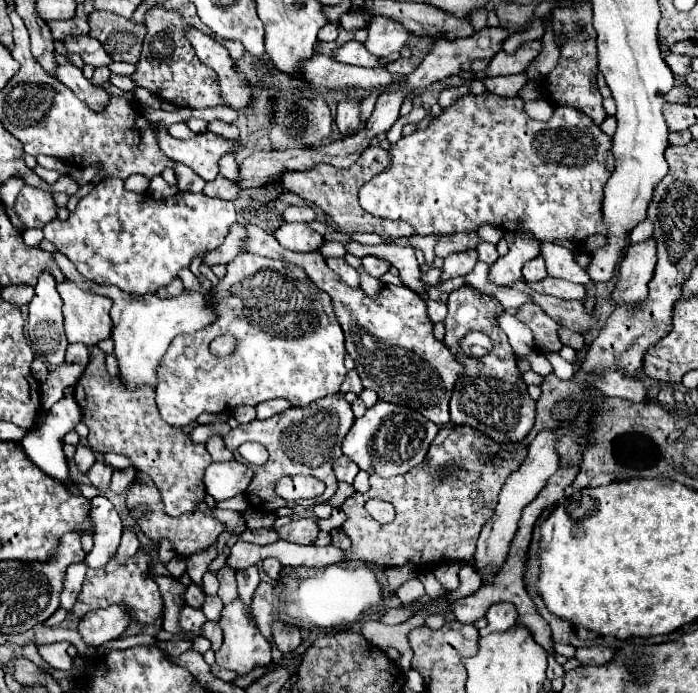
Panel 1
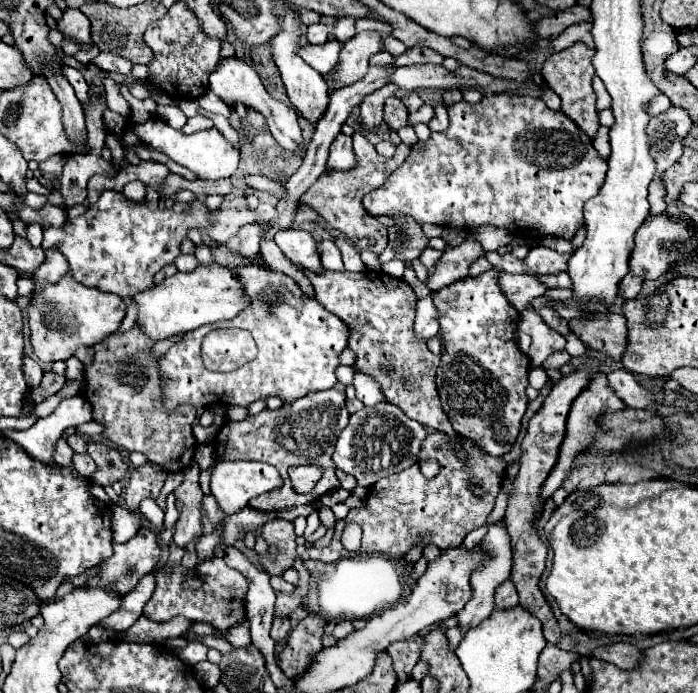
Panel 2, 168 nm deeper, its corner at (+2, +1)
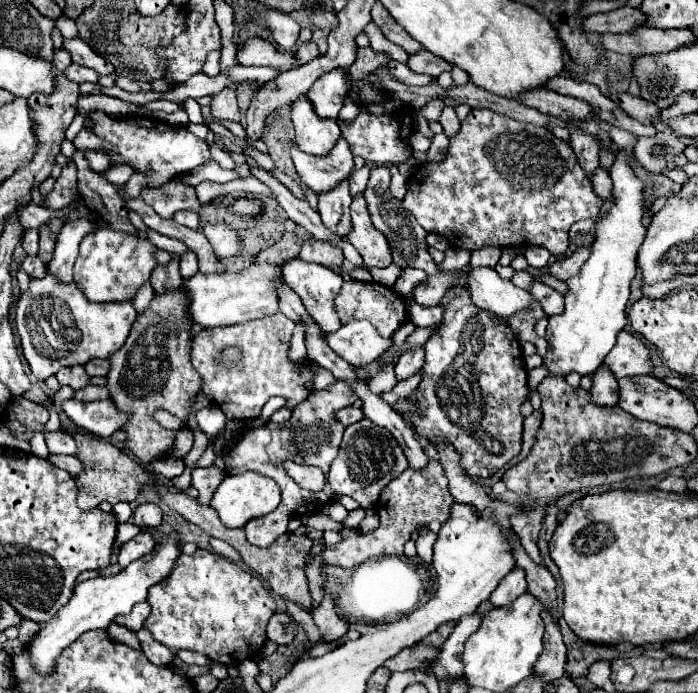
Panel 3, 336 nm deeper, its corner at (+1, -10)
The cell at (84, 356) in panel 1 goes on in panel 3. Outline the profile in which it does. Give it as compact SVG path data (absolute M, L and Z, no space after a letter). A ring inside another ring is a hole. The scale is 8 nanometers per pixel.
M92 359L84 365L84 369L90 377L106 377L110 371L110 361L108 359Z

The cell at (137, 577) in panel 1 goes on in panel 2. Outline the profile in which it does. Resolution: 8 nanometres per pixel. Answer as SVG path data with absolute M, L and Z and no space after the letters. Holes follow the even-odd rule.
M141 528L137 532L137 536L133 536L129 542L113 544L113 556L99 564L99 574L91 576L85 582L85 586L101 586L101 588L107 588L119 596L125 596L127 592L135 590L135 586L139 584L139 580L145 574L151 574L155 570L159 560L161 560L161 548L157 542L157 534L149 528Z

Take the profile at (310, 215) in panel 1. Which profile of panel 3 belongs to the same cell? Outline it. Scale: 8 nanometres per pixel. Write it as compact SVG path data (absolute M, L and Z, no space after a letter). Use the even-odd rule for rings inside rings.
M206 225L202 231L210 239L210 245L218 257L234 257L240 253L242 239L234 229L226 225Z

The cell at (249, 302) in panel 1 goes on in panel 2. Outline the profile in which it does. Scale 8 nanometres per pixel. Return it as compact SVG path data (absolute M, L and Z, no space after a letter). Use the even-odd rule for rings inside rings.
M247 264L235 268L237 280L241 282L243 290L249 294L251 304L239 312L233 320L229 320L229 328L245 328L251 332L253 340L257 340L259 354L255 360L243 364L241 368L233 372L211 372L203 366L199 360L199 344L201 340L215 328L225 328L223 324L207 324L203 328L197 328L195 332L187 332L181 336L179 342L175 342L161 358L159 358L159 372L163 380L163 404L167 410L175 410L179 404L193 404L197 410L209 408L211 404L223 404L223 406L249 406L255 400L263 400L267 396L279 396L283 402L295 402L301 396L307 396L309 392L321 392L327 388L333 388L337 384L335 370L341 364L339 354L347 348L347 326L331 312L327 312L315 298L303 294L299 284L289 278L283 272L275 272L267 266L259 264Z

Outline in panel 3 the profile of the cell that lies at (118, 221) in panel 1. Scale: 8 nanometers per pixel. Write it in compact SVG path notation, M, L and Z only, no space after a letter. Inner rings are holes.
M102 227L80 243L80 255L74 263L74 281L90 301L124 301L136 295L156 265L154 245L148 239Z

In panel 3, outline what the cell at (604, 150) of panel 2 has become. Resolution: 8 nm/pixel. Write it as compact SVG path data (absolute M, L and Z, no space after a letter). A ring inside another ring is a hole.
M602 167L596 171L596 177L592 177L592 187L600 199L608 199L612 195L612 179Z

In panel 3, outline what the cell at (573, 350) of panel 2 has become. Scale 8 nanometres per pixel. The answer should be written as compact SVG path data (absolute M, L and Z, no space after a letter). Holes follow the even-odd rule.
M624 149L616 155L616 163L610 169L614 205L608 217L600 219L596 225L592 255L584 263L580 275L566 281L570 293L566 297L564 313L548 319L548 353L544 355L542 365L548 369L550 377L566 377L568 373L592 375L614 347L620 329L626 325L624 309L630 295L630 281L636 275L638 247L646 235L646 227L642 225L642 181L630 167L632 155L632 149Z

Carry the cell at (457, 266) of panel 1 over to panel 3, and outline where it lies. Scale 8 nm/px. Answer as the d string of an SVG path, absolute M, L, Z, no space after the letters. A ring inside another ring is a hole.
M466 273L460 275L458 281L454 281L454 277L450 275L428 275L428 279L424 283L418 283L412 291L414 295L414 301L418 305L424 305L424 307L434 307L440 303L440 299L444 297L444 293L448 291L448 287L452 285L462 285L466 287Z

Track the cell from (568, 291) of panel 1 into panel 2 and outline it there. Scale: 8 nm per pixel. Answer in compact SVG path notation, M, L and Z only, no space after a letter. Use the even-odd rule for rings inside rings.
M503 272L503 276L499 276L499 280L501 280L501 288L503 288L505 296L519 312L523 312L535 296L543 296L547 292L547 286L529 274Z

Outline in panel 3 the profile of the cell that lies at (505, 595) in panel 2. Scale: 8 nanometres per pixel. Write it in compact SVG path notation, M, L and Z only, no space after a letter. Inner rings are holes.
M516 567L516 569L512 569L512 571L500 581L500 585L498 585L496 591L492 593L490 601L494 603L494 607L502 607L502 605L512 603L512 599L520 597L524 591L526 591L526 573L524 573L524 569Z

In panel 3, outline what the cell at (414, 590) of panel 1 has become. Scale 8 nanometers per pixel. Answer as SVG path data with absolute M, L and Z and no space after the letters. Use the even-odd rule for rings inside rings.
M426 531L424 535L418 537L416 549L418 549L418 557L422 559L422 563L430 563L430 561L432 561L434 541L436 541L436 533L432 533L432 531Z

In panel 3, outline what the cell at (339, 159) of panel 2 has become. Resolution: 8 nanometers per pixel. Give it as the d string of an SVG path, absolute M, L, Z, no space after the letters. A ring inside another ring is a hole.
M348 181L340 183L340 187L318 195L318 213L322 217L322 223L338 237L346 237L352 231L350 221L350 203L352 197L348 193Z

